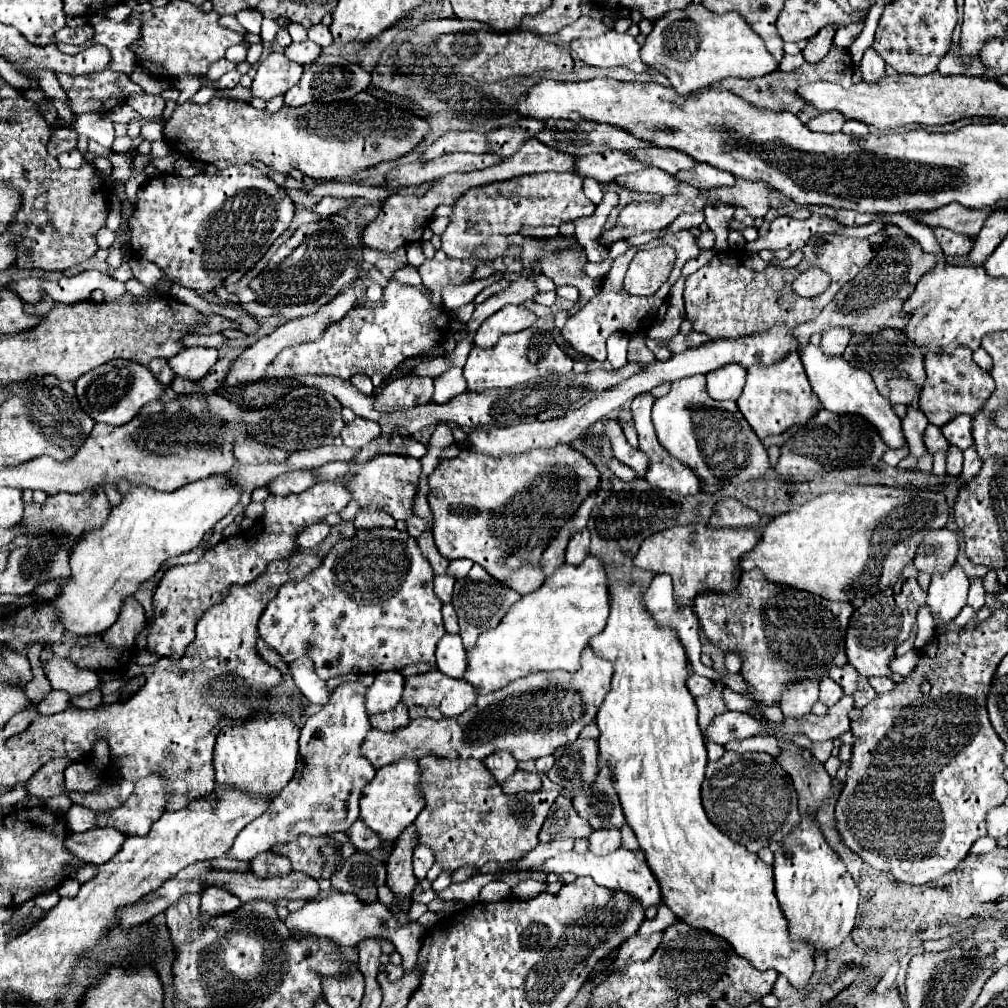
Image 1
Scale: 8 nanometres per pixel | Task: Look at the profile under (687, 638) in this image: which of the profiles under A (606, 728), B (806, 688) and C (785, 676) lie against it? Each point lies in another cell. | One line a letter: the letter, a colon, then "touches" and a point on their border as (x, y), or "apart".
A: touches (663, 626)
B: apart
C: touches (696, 616)

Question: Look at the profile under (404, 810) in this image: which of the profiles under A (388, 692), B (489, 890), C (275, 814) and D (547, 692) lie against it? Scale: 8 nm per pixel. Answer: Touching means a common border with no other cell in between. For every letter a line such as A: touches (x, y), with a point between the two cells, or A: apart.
A: apart
B: apart
C: touches (361, 793)
D: touches (397, 760)

